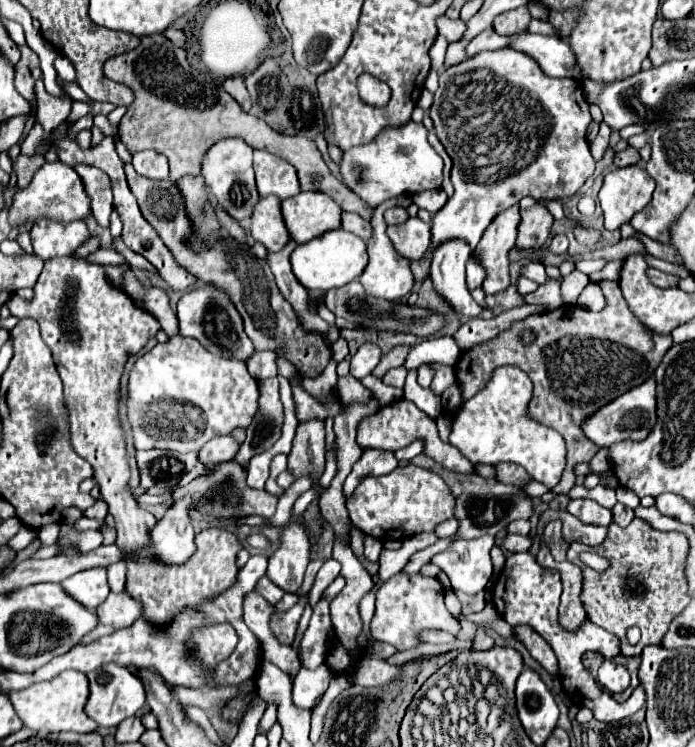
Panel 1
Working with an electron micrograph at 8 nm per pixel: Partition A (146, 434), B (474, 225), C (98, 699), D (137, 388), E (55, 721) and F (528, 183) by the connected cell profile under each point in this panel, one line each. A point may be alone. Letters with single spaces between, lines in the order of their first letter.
A D
B F
C
E

